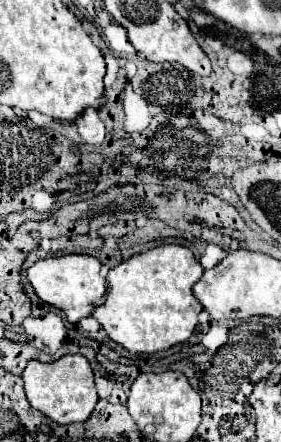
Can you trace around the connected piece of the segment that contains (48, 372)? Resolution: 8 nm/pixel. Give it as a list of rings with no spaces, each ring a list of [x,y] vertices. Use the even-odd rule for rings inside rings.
[[[64,355],[54,363],[30,361],[22,373],[22,379],[30,405],[58,425],[84,423],[96,407],[98,393],[94,387],[94,375],[82,355]]]

